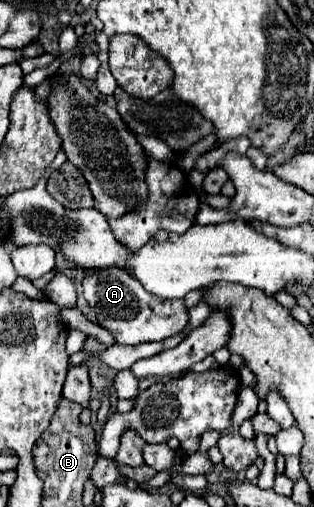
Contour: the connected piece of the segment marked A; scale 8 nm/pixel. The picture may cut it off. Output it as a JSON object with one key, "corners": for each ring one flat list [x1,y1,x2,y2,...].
{"corners":[[105,269,83,279,85,299,97,315,97,323,113,333,117,345,139,345,149,341,163,341,177,335,187,323,187,309,181,301,165,301,147,293,137,279,119,269]]}

